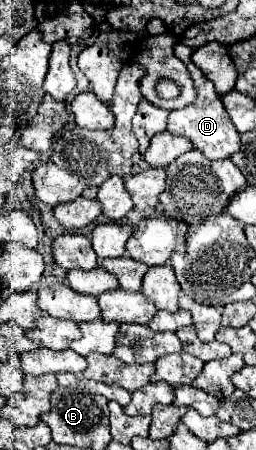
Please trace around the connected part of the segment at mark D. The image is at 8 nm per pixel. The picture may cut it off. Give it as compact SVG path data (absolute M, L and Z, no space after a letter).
M178 43L178 45L174 47L176 57L184 61L184 65L188 67L188 71L190 71L190 75L192 75L192 79L194 79L194 87L196 87L196 91L198 91L198 99L196 99L192 105L188 105L186 109L170 111L170 115L168 115L168 131L174 133L174 135L184 135L184 137L188 137L188 139L194 143L194 147L200 149L200 151L202 151L206 157L210 157L212 161L214 161L214 159L228 159L232 153L236 153L236 151L240 149L240 135L238 135L238 131L234 129L234 125L230 123L230 117L228 117L228 113L226 113L226 109L224 109L224 105L222 105L222 101L220 101L220 95L216 93L214 85L212 85L212 83L202 75L202 71L192 63L192 59L190 59L192 51L194 51L194 49L190 49L190 47L184 45L184 43Z

